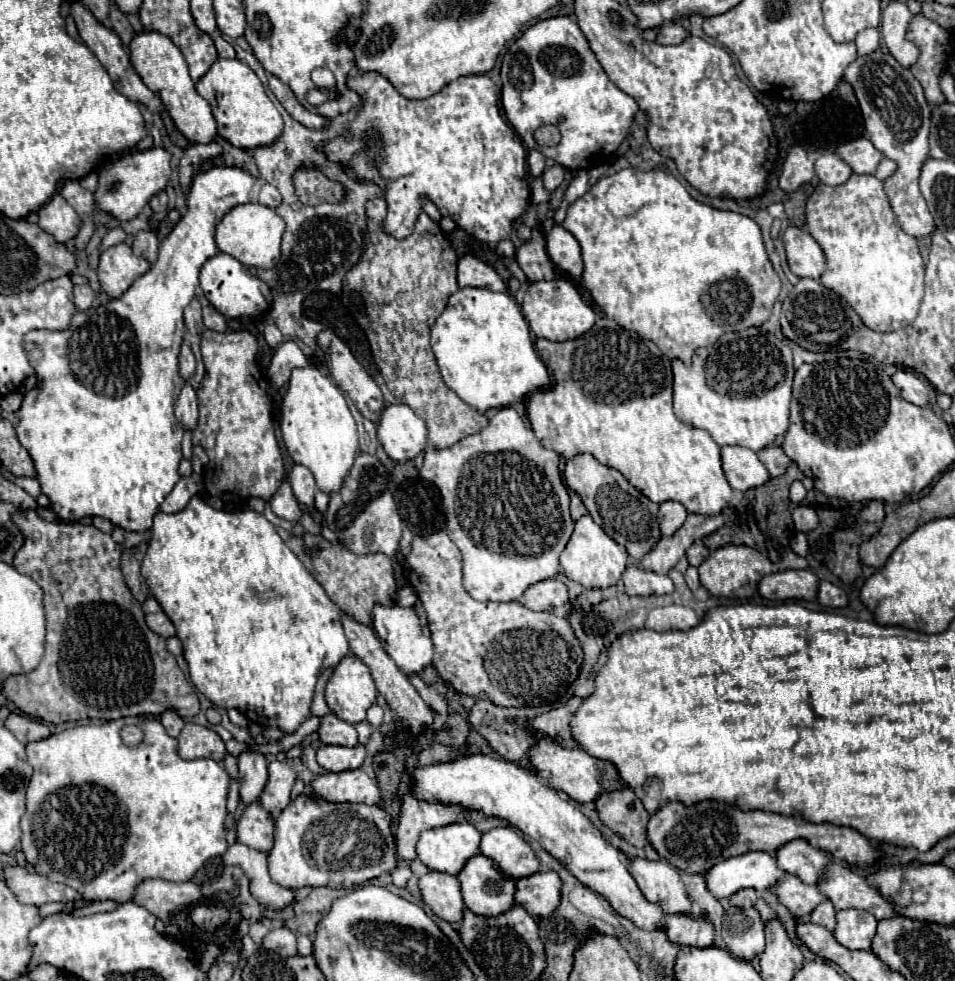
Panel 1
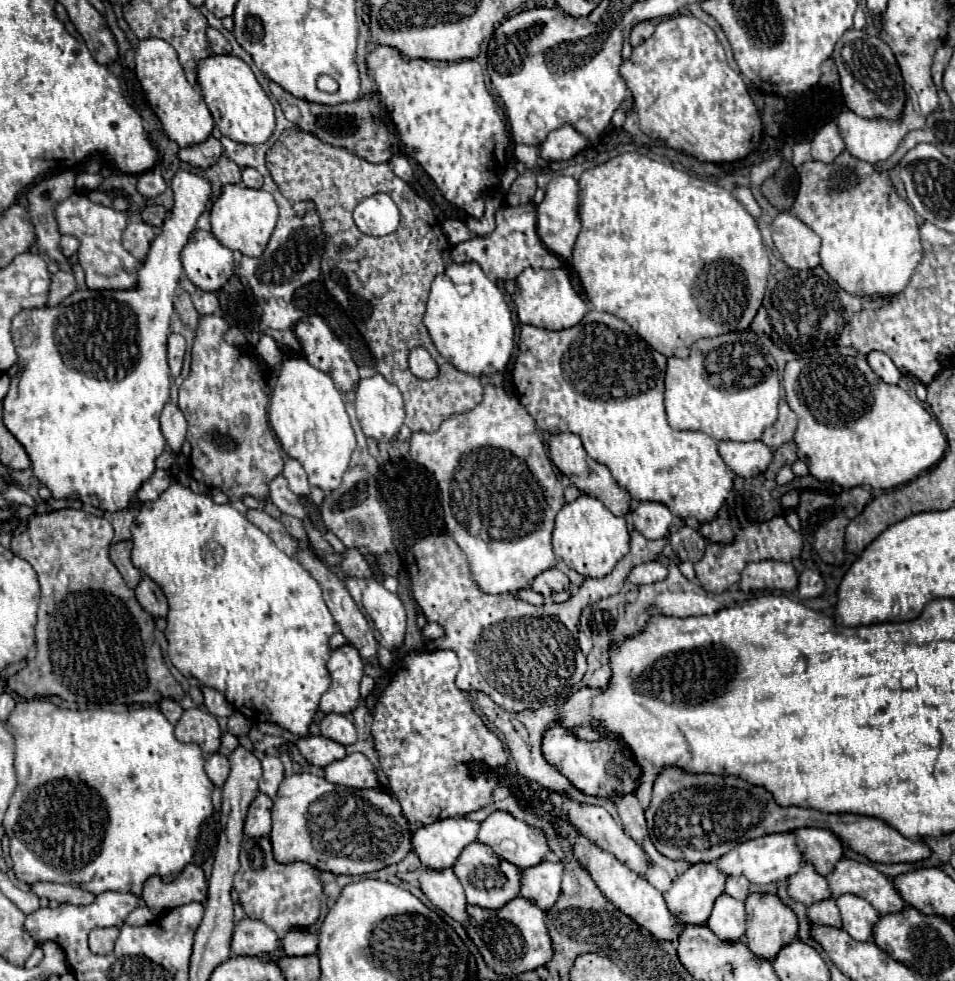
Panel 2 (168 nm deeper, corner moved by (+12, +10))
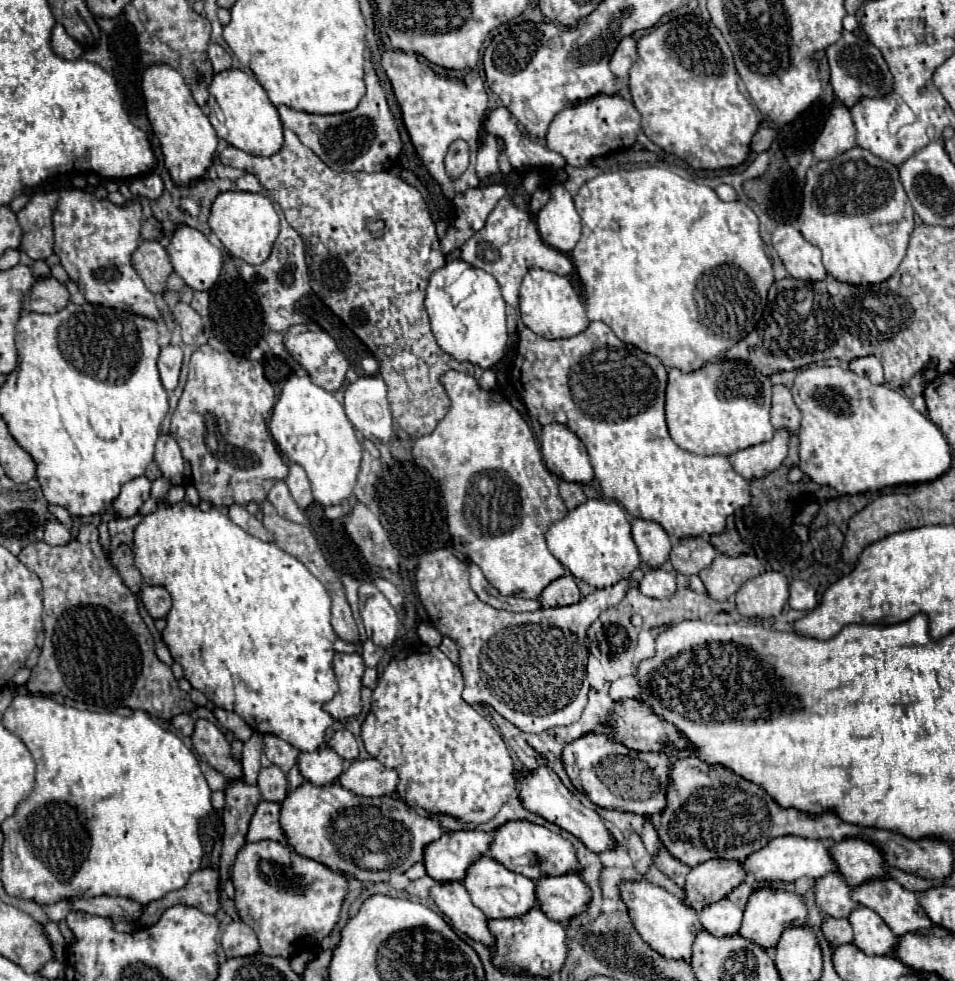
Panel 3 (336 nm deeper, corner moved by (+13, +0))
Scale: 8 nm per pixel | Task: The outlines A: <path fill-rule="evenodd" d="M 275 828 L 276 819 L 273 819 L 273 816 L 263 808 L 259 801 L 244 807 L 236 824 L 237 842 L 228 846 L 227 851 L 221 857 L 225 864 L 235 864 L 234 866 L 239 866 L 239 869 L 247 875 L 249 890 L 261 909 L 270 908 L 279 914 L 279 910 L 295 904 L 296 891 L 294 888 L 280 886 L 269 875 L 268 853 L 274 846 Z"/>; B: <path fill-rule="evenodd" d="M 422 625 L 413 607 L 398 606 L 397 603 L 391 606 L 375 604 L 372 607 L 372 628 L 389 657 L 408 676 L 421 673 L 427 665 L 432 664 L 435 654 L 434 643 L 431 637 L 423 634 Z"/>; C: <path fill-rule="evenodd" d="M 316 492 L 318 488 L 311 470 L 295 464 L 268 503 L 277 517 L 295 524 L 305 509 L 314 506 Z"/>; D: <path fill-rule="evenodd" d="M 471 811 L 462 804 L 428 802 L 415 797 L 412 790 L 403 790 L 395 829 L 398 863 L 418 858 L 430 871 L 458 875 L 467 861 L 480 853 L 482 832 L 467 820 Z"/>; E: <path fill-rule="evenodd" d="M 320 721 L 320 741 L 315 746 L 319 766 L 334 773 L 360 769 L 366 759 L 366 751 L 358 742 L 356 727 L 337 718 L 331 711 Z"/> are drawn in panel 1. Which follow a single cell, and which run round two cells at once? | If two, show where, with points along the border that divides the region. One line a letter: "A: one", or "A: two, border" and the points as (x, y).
A: two, border (237, 842), (239, 841), (267, 853)
B: one
C: two, border (287, 479), (292, 493), (305, 508)
D: two, border (466, 820), (425, 829), (419, 835), (415, 846), (418, 857)
E: two, border (319, 744), (348, 746), (359, 744)

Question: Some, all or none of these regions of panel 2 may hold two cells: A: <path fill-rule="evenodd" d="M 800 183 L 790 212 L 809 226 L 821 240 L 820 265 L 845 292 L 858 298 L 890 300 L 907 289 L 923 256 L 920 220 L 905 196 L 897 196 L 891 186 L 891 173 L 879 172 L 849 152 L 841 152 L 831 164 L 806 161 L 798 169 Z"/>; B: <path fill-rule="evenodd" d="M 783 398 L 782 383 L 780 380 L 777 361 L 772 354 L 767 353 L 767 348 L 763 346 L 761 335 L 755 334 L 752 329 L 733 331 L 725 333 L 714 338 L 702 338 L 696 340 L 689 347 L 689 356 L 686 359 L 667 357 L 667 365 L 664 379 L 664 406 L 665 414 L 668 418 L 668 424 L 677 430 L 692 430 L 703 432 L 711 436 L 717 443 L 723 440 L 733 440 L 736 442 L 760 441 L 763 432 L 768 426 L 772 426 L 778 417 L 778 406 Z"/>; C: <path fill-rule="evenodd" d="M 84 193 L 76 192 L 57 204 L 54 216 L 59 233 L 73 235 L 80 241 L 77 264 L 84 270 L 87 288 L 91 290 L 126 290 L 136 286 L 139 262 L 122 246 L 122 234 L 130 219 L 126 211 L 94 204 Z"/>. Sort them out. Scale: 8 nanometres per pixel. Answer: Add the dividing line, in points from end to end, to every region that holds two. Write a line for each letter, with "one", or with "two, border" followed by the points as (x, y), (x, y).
A: one
B: one
C: one

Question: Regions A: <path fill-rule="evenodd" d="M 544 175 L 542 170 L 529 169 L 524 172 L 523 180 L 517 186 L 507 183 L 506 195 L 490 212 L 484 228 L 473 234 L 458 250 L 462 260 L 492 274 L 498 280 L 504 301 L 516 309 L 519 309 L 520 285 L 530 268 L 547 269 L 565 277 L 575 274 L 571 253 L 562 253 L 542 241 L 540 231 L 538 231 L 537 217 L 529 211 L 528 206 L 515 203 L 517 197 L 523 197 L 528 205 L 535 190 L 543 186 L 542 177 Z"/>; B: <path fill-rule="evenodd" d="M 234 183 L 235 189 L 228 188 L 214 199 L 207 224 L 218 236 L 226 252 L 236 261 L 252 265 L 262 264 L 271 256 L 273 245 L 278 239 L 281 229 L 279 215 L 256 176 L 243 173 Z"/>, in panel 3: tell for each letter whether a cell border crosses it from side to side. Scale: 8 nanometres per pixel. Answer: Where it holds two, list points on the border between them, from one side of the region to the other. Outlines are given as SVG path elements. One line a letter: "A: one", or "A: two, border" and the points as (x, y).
A: one
B: two, border (235, 189), (249, 191), (263, 192)

